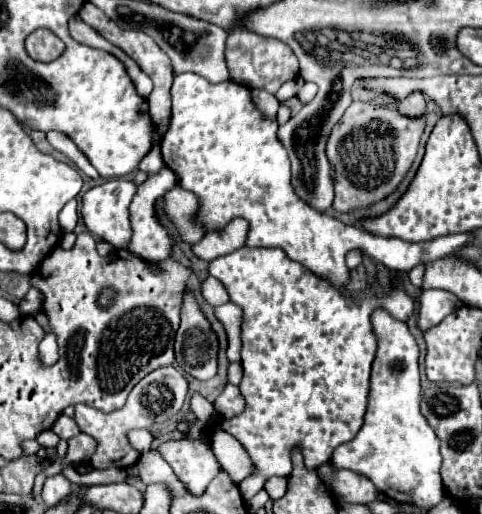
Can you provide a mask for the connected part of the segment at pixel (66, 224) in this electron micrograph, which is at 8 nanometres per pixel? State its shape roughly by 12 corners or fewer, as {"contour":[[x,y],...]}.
{"contour":[[71,200],[59,212],[63,232],[77,224],[77,202]]}

